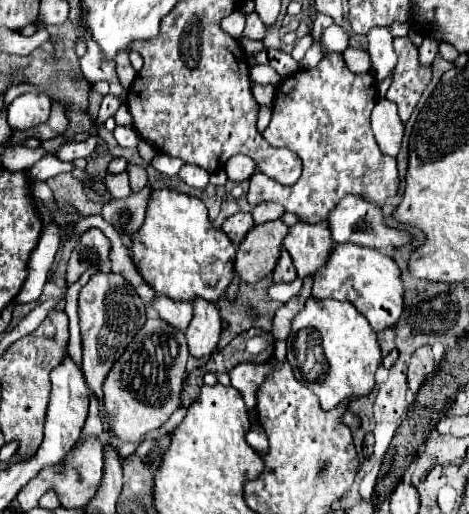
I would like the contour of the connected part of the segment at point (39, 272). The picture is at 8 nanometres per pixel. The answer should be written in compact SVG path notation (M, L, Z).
M50 226L46 232L42 232L40 242L36 246L36 250L30 256L28 262L28 278L16 298L18 304L26 304L26 302L34 302L40 298L42 288L46 284L48 272L54 264L54 256L60 248L60 238L58 238L58 226Z

